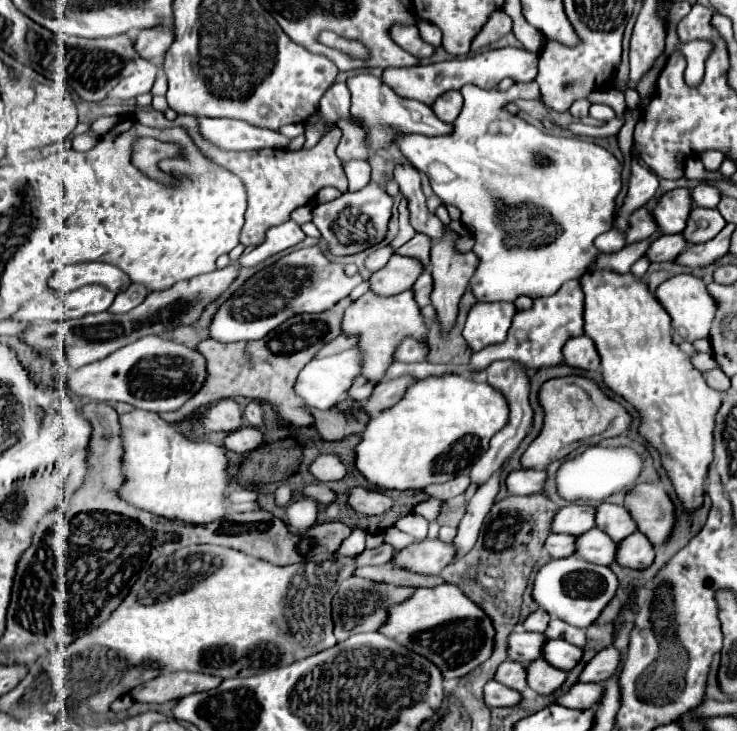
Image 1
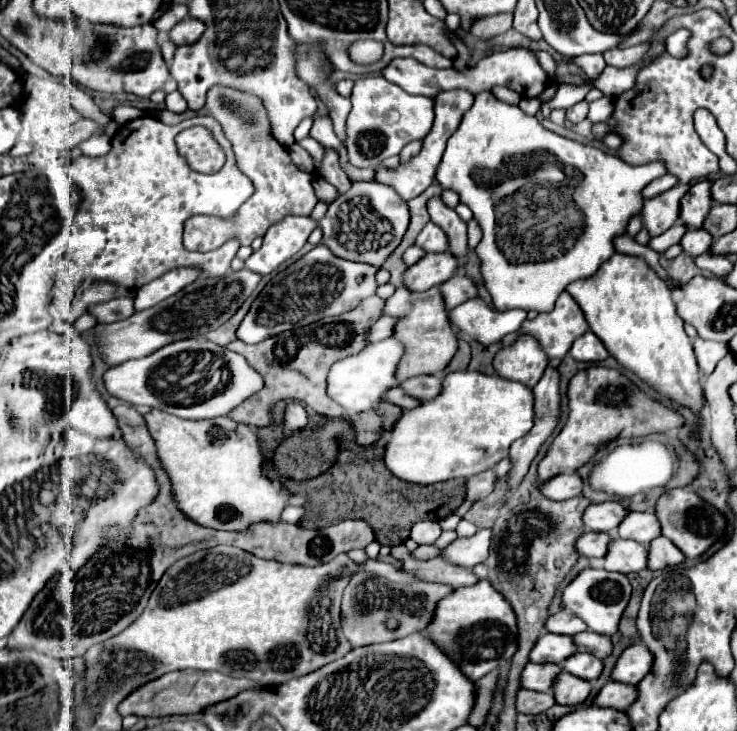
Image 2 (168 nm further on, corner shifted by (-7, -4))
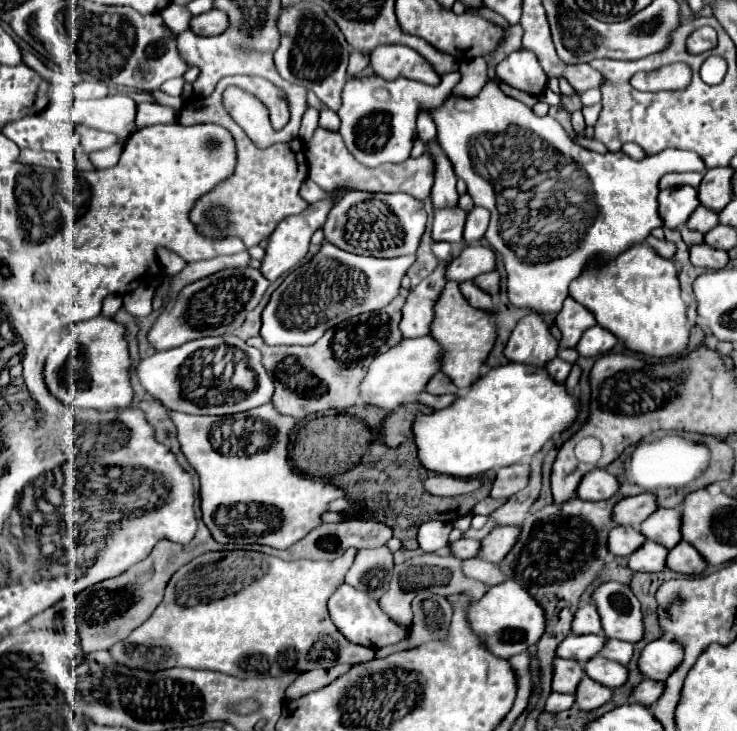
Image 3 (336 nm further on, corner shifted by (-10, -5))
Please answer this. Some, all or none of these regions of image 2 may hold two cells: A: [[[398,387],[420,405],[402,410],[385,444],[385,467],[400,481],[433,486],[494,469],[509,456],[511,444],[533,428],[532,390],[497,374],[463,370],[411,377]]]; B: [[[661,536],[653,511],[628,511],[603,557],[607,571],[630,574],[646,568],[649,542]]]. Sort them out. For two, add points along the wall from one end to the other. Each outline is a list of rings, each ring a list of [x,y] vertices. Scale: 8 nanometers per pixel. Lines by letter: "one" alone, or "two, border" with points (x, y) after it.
A: two, border (443, 375), (439, 391), (429, 400), (420, 402)
B: two, border (616, 535), (636, 540), (647, 546)

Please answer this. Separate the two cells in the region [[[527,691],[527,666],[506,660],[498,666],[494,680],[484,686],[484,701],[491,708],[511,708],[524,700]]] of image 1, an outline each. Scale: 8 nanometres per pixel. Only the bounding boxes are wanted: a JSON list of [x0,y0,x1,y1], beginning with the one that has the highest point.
[[494,660,527,693],[484,680,525,708]]

